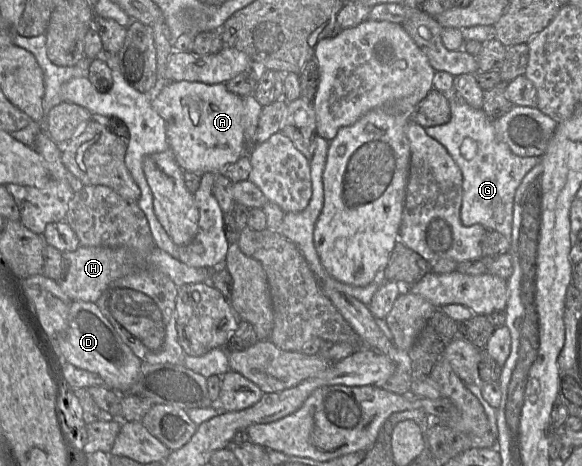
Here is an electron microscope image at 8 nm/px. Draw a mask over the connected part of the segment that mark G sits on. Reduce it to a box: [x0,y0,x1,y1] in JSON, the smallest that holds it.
[424,89,541,241]

